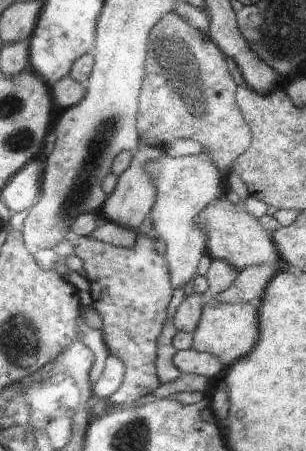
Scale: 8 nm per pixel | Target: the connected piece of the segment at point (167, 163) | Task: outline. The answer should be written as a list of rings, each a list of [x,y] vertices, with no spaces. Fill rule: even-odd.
[[[203,151],[194,156],[173,158],[168,154],[158,161],[149,163],[147,170],[155,179],[157,198],[146,221],[153,227],[153,234],[162,242],[162,248],[171,266],[171,282],[176,289],[188,285],[196,275],[198,261],[206,253],[206,232],[199,227],[200,215],[207,207],[218,201],[220,191],[220,171]]]

